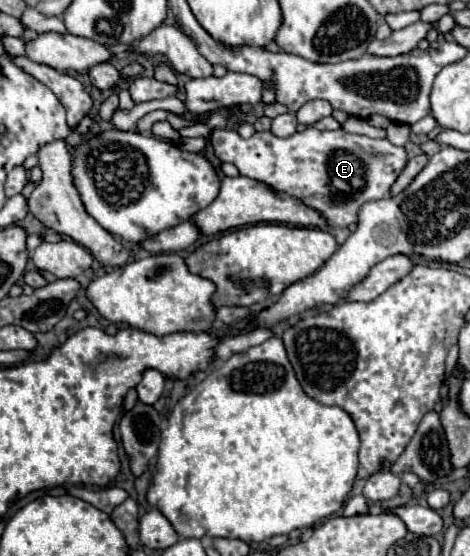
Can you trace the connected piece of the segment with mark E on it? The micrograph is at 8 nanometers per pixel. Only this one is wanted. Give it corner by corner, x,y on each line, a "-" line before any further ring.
307,127
303,133
285,139
271,131
257,131
253,137
243,139
233,129
213,129
211,145
217,159
233,163
241,175
261,181
319,211
331,227
355,223
361,205
383,199
407,163
403,147
395,147
387,139
353,135
343,127
337,131

